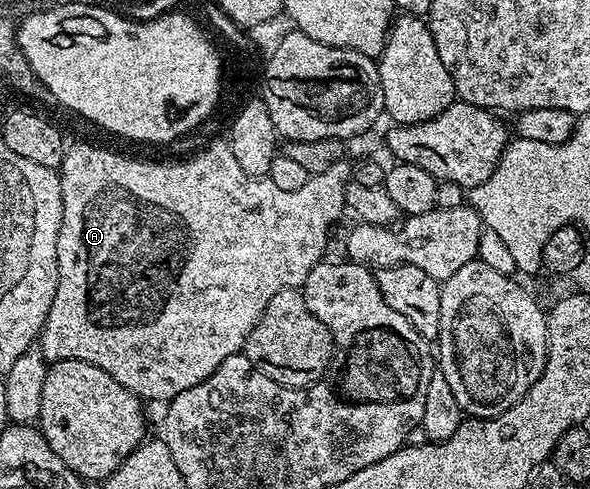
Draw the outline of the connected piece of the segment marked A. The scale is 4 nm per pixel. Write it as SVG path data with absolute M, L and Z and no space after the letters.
M230 141L211 142L196 158L188 162L146 162L143 158L130 158L127 154L118 154L115 150L106 150L103 146L94 146L91 142L75 142L66 147L63 163L57 171L61 184L61 204L63 205L63 223L57 236L57 292L49 308L49 316L43 325L41 349L48 363L61 360L81 360L109 372L117 384L129 388L141 400L148 403L166 404L185 388L201 384L227 356L240 353L247 345L249 332L261 320L269 300L282 290L294 290L302 287L311 269L324 261L327 250L327 233L331 225L345 214L347 204L347 184L353 178L353 166L347 160L332 162L325 172L317 172L305 180L305 185L297 192L285 192L277 188L269 177L251 178L237 164L233 156Z

